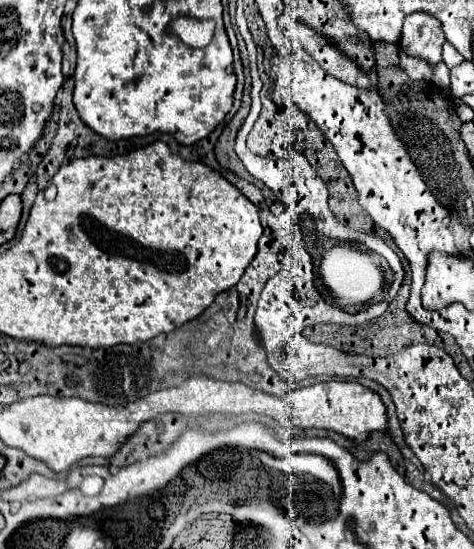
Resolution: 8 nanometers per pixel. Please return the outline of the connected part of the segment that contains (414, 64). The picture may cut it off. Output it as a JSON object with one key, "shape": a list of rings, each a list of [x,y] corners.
{"shape":[[[398,47],[399,64],[414,82],[418,82],[418,80],[426,80],[426,82],[432,80],[432,68],[430,68],[428,62],[424,62],[424,60],[420,58],[408,56],[406,53],[400,55],[400,52],[402,51],[400,47]]]}

